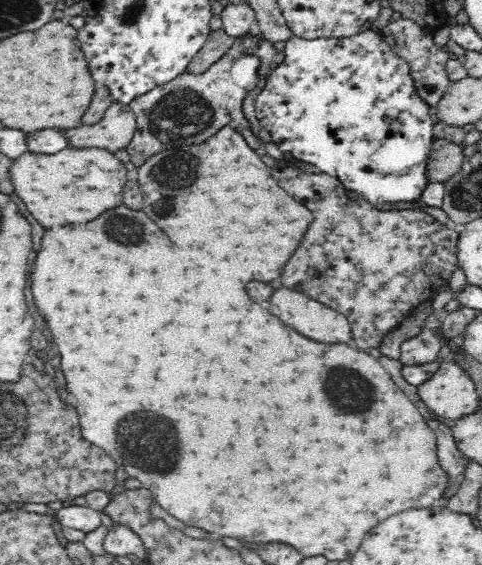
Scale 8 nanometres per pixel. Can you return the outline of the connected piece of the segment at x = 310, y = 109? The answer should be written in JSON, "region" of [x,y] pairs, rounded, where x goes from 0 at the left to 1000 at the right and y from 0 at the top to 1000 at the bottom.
{"region":[[[774,53],[749,55],[743,62],[710,67],[631,69],[606,64],[593,73],[591,87],[581,97],[579,113],[560,129],[552,149],[529,177],[529,200],[548,230],[562,237],[562,250],[587,271],[598,267],[612,281],[656,292],[664,303],[701,313],[710,327],[724,338],[739,338],[747,349],[768,359],[822,359],[824,356],[867,356],[876,340],[890,326],[886,319],[886,285],[898,251],[898,218],[892,209],[892,191],[865,165],[859,142],[851,131],[851,117]]]}

